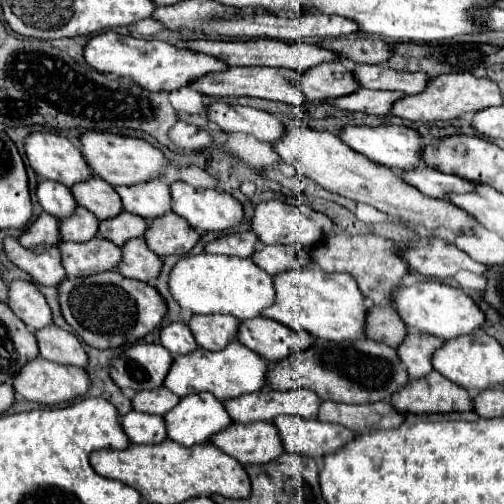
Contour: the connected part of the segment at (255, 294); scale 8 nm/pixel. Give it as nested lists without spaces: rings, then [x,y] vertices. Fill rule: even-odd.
[[[203,253],[181,257],[171,271],[169,289],[183,309],[201,315],[225,313],[237,319],[253,319],[275,303],[273,277],[269,273],[263,273],[263,269],[259,269],[251,259],[227,255]]]

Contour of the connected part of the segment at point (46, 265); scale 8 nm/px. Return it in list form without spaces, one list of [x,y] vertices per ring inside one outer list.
[[[7,237],[5,251],[7,251],[9,259],[19,269],[29,273],[33,277],[33,281],[39,285],[57,287],[59,283],[63,283],[63,279],[67,279],[67,273],[61,265],[61,253],[57,247],[51,247],[47,251],[43,251],[41,255],[37,255],[37,253],[31,253],[29,249],[23,249],[23,245],[19,245],[17,239]]]

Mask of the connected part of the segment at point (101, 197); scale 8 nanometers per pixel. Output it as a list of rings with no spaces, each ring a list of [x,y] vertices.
[[[93,177],[89,181],[81,181],[71,187],[79,205],[97,215],[97,219],[111,219],[123,213],[123,201],[119,201],[119,193],[115,187],[103,181],[101,177]]]

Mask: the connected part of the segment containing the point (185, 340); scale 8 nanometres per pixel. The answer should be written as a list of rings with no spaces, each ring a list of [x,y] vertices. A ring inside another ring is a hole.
[[[181,321],[161,327],[161,343],[165,345],[165,349],[171,351],[173,357],[187,355],[199,349],[199,345],[193,341],[191,329],[187,329],[187,325]]]

